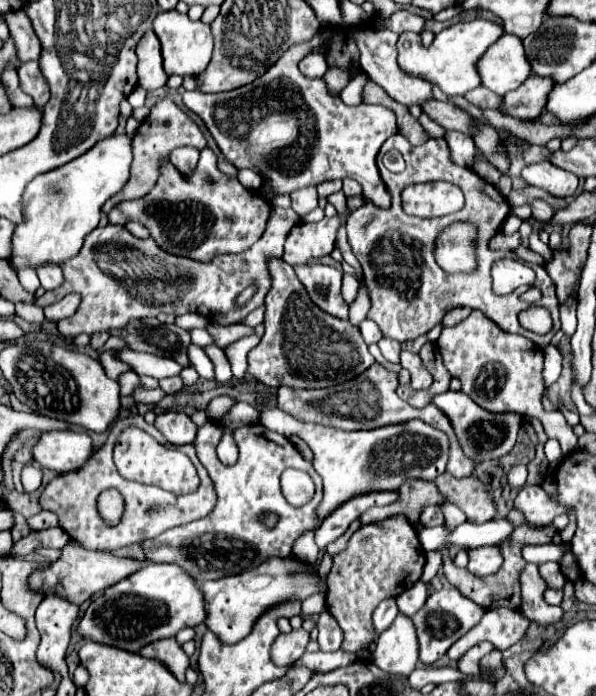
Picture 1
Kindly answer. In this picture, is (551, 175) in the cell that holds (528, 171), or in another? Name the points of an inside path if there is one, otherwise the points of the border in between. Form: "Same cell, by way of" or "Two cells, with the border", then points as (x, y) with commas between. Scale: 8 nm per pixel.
Same cell, by way of (540, 175)

